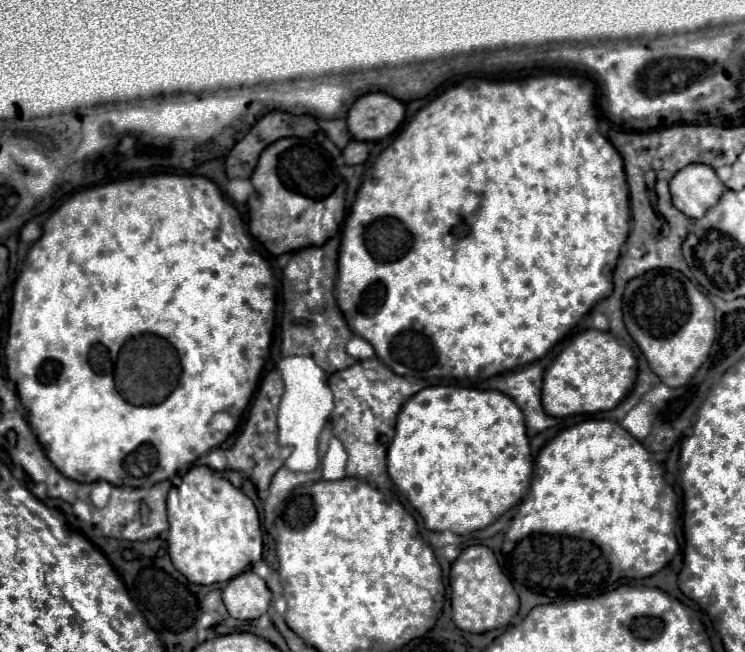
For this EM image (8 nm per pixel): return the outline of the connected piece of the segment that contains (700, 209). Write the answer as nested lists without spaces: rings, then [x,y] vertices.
[[[688,164],[670,180],[672,202],[676,196],[676,208],[692,220],[702,218],[712,206],[716,206],[724,190],[726,186],[706,164]]]

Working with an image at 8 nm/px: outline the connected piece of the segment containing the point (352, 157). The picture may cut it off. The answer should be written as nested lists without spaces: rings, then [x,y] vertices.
[[[352,140],[352,142],[342,150],[342,156],[344,156],[344,160],[346,160],[348,166],[366,162],[366,158],[368,158],[366,142],[356,142],[356,140]]]

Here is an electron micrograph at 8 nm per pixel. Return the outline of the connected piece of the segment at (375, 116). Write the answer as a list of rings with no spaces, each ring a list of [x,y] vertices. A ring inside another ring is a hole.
[[[374,92],[360,96],[346,116],[346,126],[356,140],[382,140],[390,136],[404,118],[404,104],[388,94]],[[384,114],[384,122],[382,122]]]

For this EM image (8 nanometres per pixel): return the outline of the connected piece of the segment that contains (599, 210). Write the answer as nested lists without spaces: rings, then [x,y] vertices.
[[[546,74],[500,82],[467,79],[422,108],[376,158],[372,176],[362,182],[342,232],[336,298],[346,322],[356,330],[354,334],[368,340],[388,368],[410,378],[414,394],[425,387],[446,383],[470,387],[473,380],[477,380],[474,384],[488,380],[496,374],[520,368],[516,364],[524,366],[542,358],[598,300],[612,294],[612,272],[630,230],[630,204],[622,157],[598,130],[594,94],[594,84],[576,76]]]

